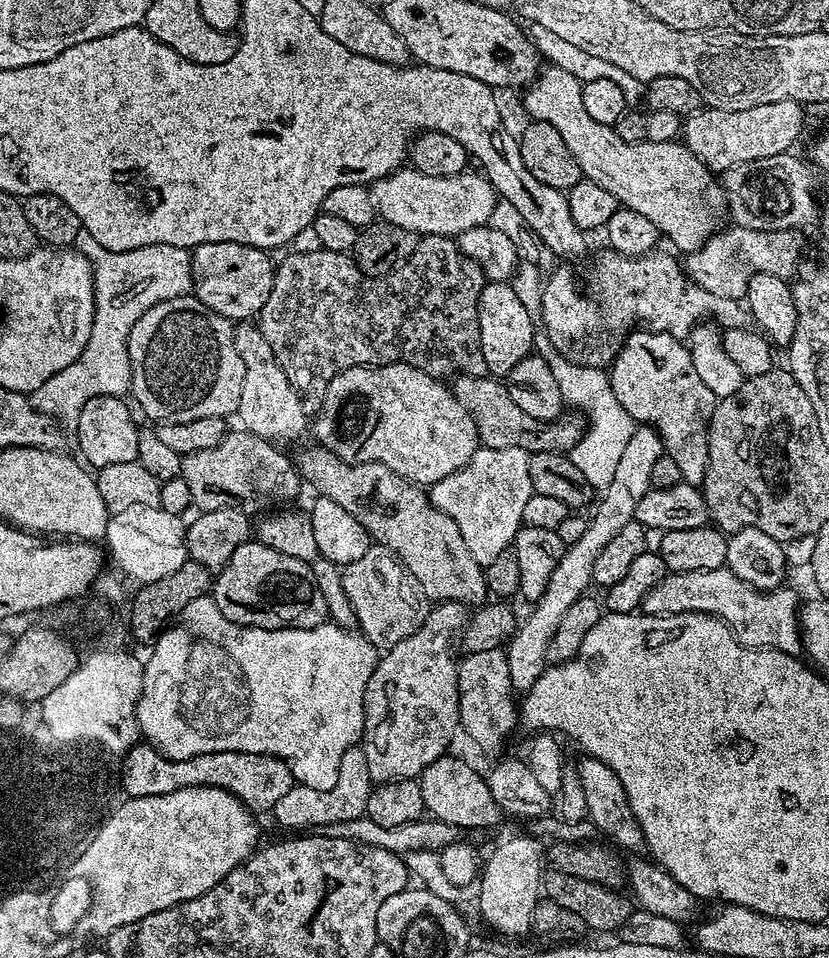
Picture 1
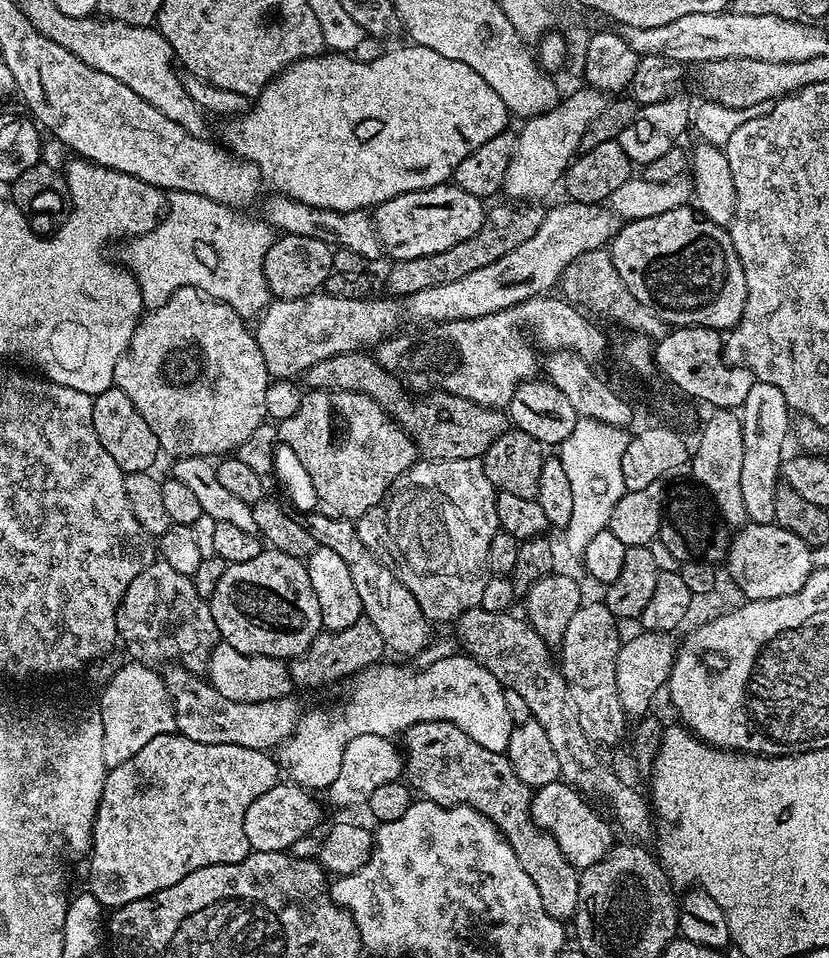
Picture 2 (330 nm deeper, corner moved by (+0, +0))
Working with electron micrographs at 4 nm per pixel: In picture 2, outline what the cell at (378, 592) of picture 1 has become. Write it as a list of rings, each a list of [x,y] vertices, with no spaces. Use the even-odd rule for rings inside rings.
[[[361,618],[345,628],[320,631],[304,655],[291,661],[290,675],[297,685],[318,688],[346,676],[355,677],[356,673],[363,672],[365,668],[381,663],[385,659],[384,654],[386,655],[386,647],[382,635],[378,634],[368,619]]]

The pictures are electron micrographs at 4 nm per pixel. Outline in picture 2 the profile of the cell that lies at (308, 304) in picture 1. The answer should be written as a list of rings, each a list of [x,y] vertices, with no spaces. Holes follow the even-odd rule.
[[[504,202],[487,209],[484,221],[478,234],[466,238],[466,242],[458,242],[458,246],[450,246],[450,250],[438,250],[438,254],[426,254],[422,258],[406,258],[389,263],[388,288],[393,297],[409,296],[418,290],[426,290],[430,286],[442,286],[442,282],[454,282],[454,278],[462,278],[470,274],[470,270],[478,270],[478,266],[490,266],[490,262],[498,262],[502,254],[510,254],[514,246],[522,246],[542,226],[545,209],[536,202]]]

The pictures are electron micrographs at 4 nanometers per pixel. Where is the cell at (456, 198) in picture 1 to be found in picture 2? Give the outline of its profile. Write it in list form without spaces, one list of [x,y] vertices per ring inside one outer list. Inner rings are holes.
[[[580,86],[577,92],[563,97],[559,104],[545,108],[543,112],[529,115],[523,121],[524,129],[519,129],[516,138],[514,158],[510,158],[510,166],[506,170],[506,178],[502,187],[503,195],[516,202],[536,202],[552,187],[559,185],[564,178],[564,171],[580,152],[582,134],[586,134],[586,126],[606,110],[609,97],[597,88]]]

